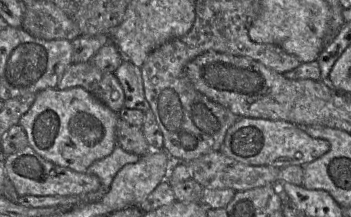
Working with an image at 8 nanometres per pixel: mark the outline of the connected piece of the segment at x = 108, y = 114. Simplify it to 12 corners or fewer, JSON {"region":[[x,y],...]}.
{"region":[[82,87],[37,93],[19,125],[84,173],[117,146],[118,113]]}

